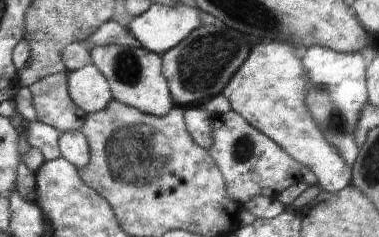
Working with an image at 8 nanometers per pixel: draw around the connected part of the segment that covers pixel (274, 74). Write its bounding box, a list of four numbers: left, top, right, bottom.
[222,41,352,193]

